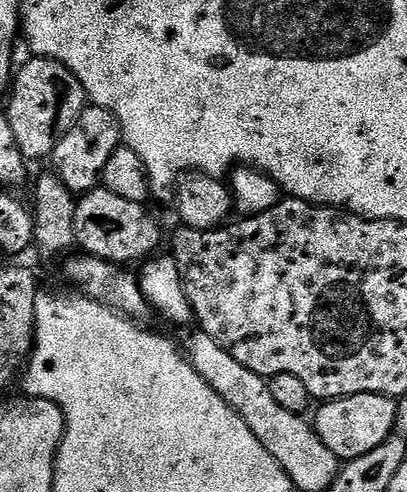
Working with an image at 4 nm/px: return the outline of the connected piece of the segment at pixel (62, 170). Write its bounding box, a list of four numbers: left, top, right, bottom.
[49,104,120,195]

